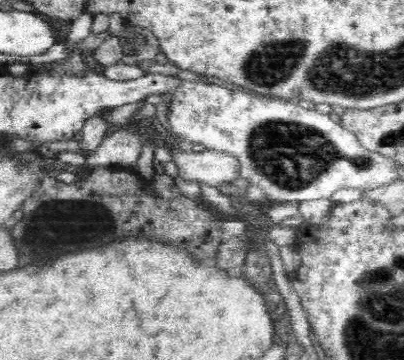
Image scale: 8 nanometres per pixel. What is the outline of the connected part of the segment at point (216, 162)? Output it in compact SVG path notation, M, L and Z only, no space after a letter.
M175 148L172 156L182 180L215 187L223 182L239 182L240 163L232 154L208 149L184 152Z

